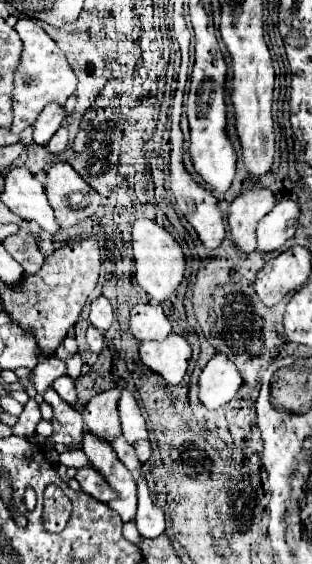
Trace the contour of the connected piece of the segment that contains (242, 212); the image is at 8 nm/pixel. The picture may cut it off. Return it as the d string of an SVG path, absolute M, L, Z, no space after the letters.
M251 184L231 202L229 230L231 230L233 242L243 252L253 252L257 248L257 242L255 242L257 222L267 212L271 212L275 204L277 204L275 192L257 184Z

